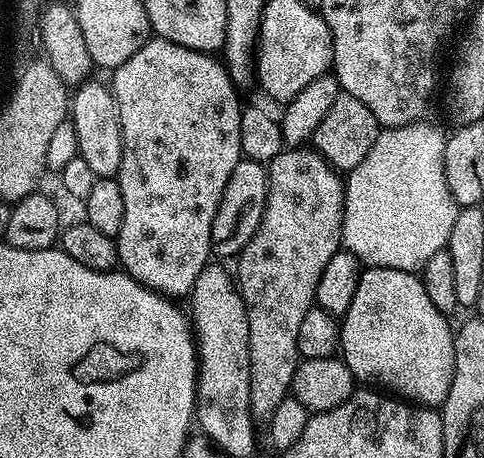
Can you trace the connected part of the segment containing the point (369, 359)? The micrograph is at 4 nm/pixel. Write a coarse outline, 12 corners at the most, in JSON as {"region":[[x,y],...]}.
{"region":[[365,268],[339,330],[361,384],[443,404],[455,332],[417,274]]}

